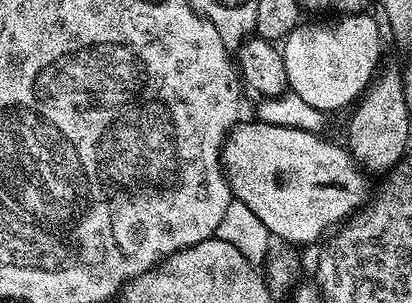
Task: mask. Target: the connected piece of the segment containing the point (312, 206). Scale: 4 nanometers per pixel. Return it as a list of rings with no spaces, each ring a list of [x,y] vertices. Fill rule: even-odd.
[[[252,118],[248,124],[236,124],[223,144],[223,170],[227,173],[232,197],[245,202],[245,206],[249,206],[249,210],[253,210],[253,214],[265,222],[276,241],[283,240],[279,242],[291,246],[318,245],[328,235],[327,228],[338,229],[348,217],[368,203],[368,173],[360,168],[342,143],[334,144],[321,137],[319,132],[266,124],[264,120]]]

